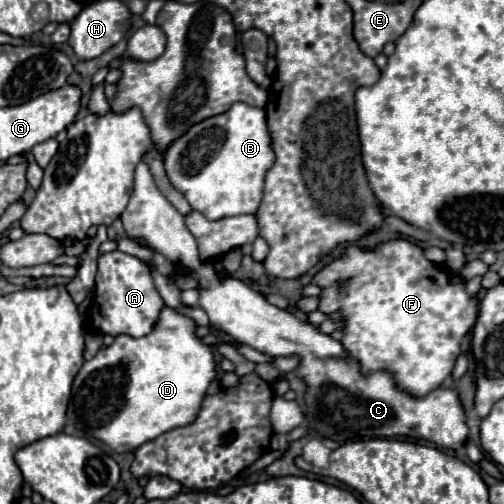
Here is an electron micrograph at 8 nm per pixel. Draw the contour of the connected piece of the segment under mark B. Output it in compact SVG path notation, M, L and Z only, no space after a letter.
M235 102L227 112L193 124L159 154L169 182L207 220L255 214L263 198L263 180L275 162L263 108Z

